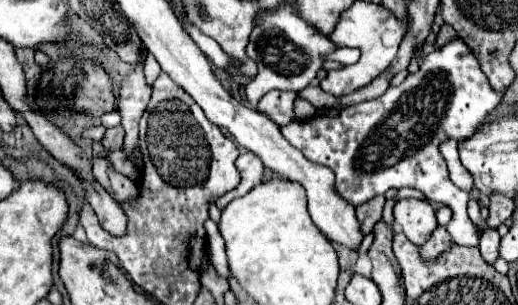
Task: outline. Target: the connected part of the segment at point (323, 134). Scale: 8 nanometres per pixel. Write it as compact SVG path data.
M454 39L442 49L432 51L420 63L416 73L410 73L400 85L388 87L388 91L372 101L364 101L340 111L336 119L328 117L310 117L310 119L294 119L284 127L284 137L292 147L298 147L306 159L329 167L336 175L336 191L356 207L370 201L376 195L384 195L388 189L396 187L416 187L430 201L440 201L448 205L454 213L452 221L446 225L448 235L456 245L474 247L480 243L478 227L470 221L466 213L468 191L458 189L446 169L446 161L440 153L440 145L448 139L464 141L482 129L488 123L488 115L500 105L502 95L494 91L488 83L488 77L482 73L478 59L470 51L470 47L462 39Z

